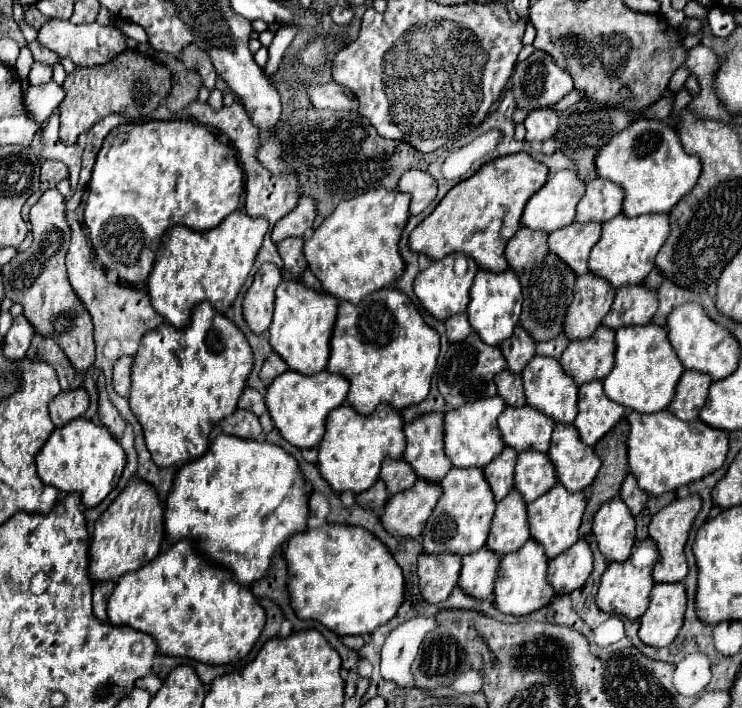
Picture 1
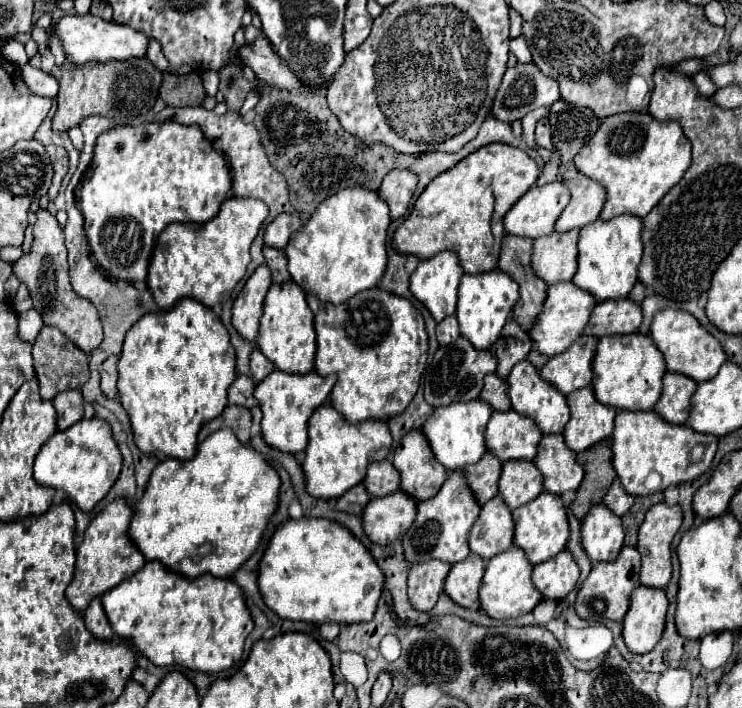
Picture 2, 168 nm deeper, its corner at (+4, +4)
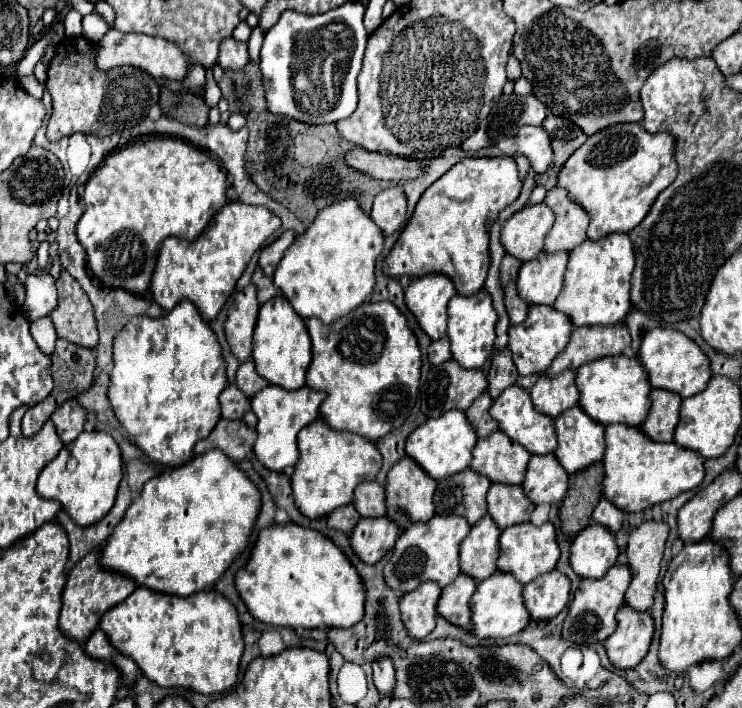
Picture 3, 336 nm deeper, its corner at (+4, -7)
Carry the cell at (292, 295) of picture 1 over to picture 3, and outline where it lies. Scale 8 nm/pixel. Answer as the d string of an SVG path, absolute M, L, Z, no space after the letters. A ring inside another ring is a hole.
M275 296L259 308L255 336L253 336L253 362L257 372L273 386L297 390L305 386L305 374L311 364L311 340L305 322L285 296Z

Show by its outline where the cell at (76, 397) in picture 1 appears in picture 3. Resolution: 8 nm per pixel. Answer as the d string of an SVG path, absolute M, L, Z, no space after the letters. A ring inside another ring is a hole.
M67 400L51 414L51 422L55 424L55 430L63 444L71 444L83 432L85 418L87 412L77 404L77 400Z

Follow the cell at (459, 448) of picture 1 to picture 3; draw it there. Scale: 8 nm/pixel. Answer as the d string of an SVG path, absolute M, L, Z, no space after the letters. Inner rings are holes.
M445 412L445 416L427 418L409 434L409 440L405 440L405 454L413 458L433 480L439 480L445 476L453 476L469 466L475 442L477 434L465 412Z

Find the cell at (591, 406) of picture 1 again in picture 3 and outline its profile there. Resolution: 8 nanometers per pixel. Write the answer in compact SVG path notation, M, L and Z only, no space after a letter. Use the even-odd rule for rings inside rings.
M579 406L553 420L557 438L555 456L567 474L579 472L603 458L603 426L593 422Z

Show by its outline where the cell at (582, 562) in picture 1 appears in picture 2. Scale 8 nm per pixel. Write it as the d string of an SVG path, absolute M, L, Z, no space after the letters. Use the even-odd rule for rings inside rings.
M561 551L557 557L535 565L533 583L545 599L563 599L569 591L575 589L579 579L579 569L569 557L569 551Z

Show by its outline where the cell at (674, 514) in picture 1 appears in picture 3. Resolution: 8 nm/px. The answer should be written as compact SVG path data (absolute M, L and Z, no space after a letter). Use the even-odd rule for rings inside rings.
M643 522L639 528L635 528L627 540L627 566L631 570L631 584L625 594L625 604L637 612L645 612L653 606L653 596L655 596L655 584L659 576L659 564L663 558L663 548L665 540L669 536L669 526L665 522Z

